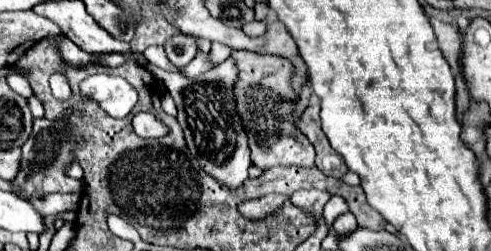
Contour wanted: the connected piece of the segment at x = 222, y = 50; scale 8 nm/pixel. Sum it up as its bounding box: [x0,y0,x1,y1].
[209,44,231,64]

